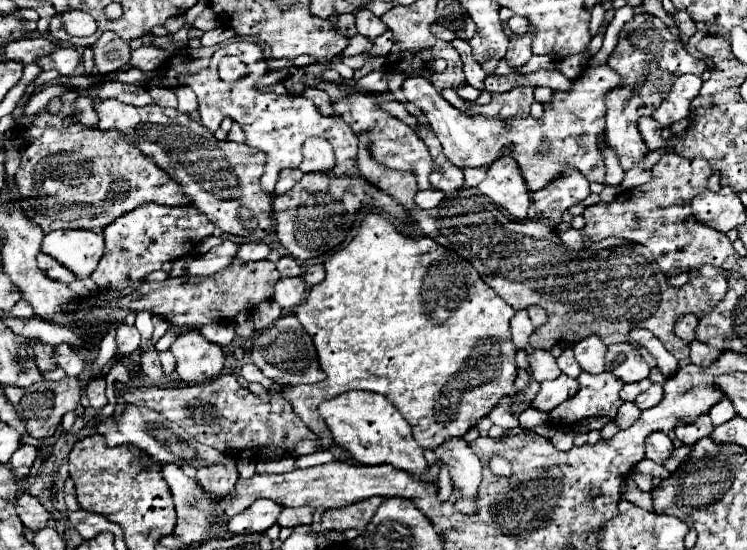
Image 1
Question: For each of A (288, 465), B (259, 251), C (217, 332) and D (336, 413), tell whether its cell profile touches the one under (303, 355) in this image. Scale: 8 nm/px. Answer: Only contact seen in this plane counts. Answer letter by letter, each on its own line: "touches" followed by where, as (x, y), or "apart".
A: apart
B: apart
C: apart
D: apart

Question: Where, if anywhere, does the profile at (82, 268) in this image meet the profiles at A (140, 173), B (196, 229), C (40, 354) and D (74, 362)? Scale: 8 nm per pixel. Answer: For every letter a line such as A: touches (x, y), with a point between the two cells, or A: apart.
A: touches (74, 228)
B: touches (102, 255)
C: apart
D: apart

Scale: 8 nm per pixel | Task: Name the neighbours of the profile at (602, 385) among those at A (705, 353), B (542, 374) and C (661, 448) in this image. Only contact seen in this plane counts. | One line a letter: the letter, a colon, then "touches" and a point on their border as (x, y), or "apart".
A: apart
B: apart
C: apart

